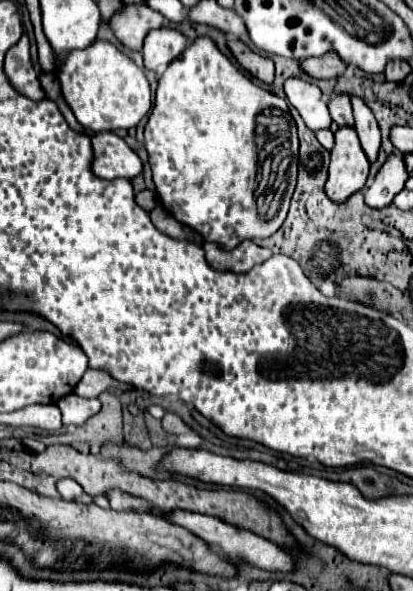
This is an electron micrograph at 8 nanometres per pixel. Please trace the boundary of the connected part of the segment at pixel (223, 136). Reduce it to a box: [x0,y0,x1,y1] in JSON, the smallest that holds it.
[144,35,298,249]

